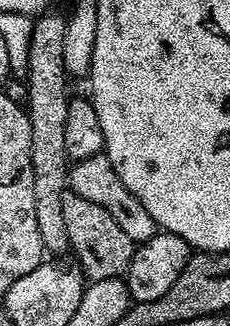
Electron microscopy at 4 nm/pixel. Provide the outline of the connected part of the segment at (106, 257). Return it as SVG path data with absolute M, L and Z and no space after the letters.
M66 191L63 195L63 220L72 256L77 256L76 264L89 281L124 278L133 258L135 242L123 227L119 227L119 223L115 223L115 219L111 219L111 211L103 211L103 207L83 199L83 195Z

